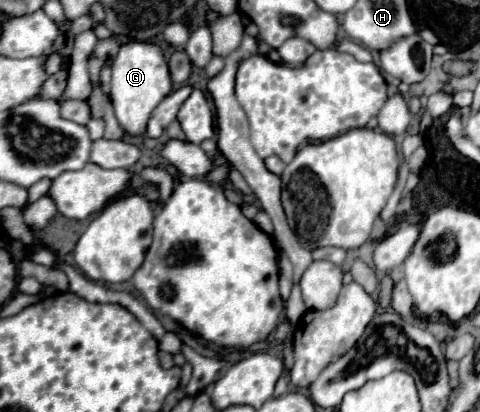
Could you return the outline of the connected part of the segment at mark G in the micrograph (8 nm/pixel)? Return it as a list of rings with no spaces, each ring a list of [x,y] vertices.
[[[128,42],[120,46],[118,56],[112,62],[112,106],[118,122],[128,134],[144,134],[150,112],[166,98],[172,90],[172,80],[168,72],[162,48],[152,42]]]

